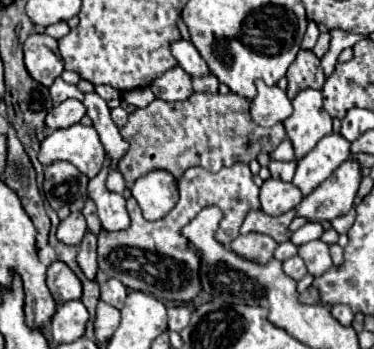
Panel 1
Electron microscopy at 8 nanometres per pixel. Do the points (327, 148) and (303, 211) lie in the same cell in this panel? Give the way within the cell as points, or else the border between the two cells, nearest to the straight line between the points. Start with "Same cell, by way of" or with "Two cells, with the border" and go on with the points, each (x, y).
Two cells, with the border (303, 197), (310, 195), (344, 161), (351, 158)

